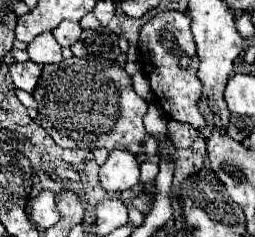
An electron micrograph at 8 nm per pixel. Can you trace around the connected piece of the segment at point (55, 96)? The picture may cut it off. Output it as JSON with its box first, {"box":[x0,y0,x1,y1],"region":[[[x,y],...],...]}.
{"box":[33,58,157,154],"region":[[[69,58],[63,60],[61,66],[43,66],[41,82],[37,84],[37,90],[33,92],[33,98],[39,104],[39,118],[45,132],[55,138],[57,144],[63,148],[123,148],[133,154],[157,154],[157,142],[145,132],[143,116],[147,114],[147,102],[135,94],[131,86],[131,76],[125,72],[125,68],[115,66],[113,62],[105,66],[105,62],[89,62],[83,58]]]}

